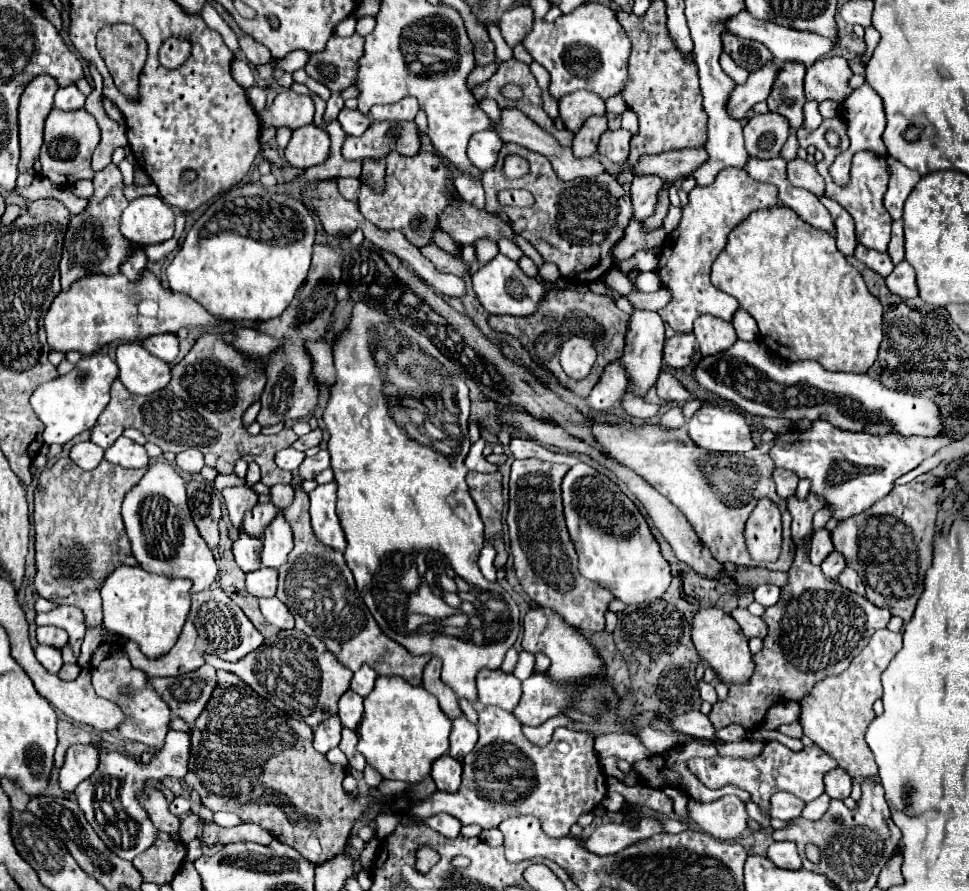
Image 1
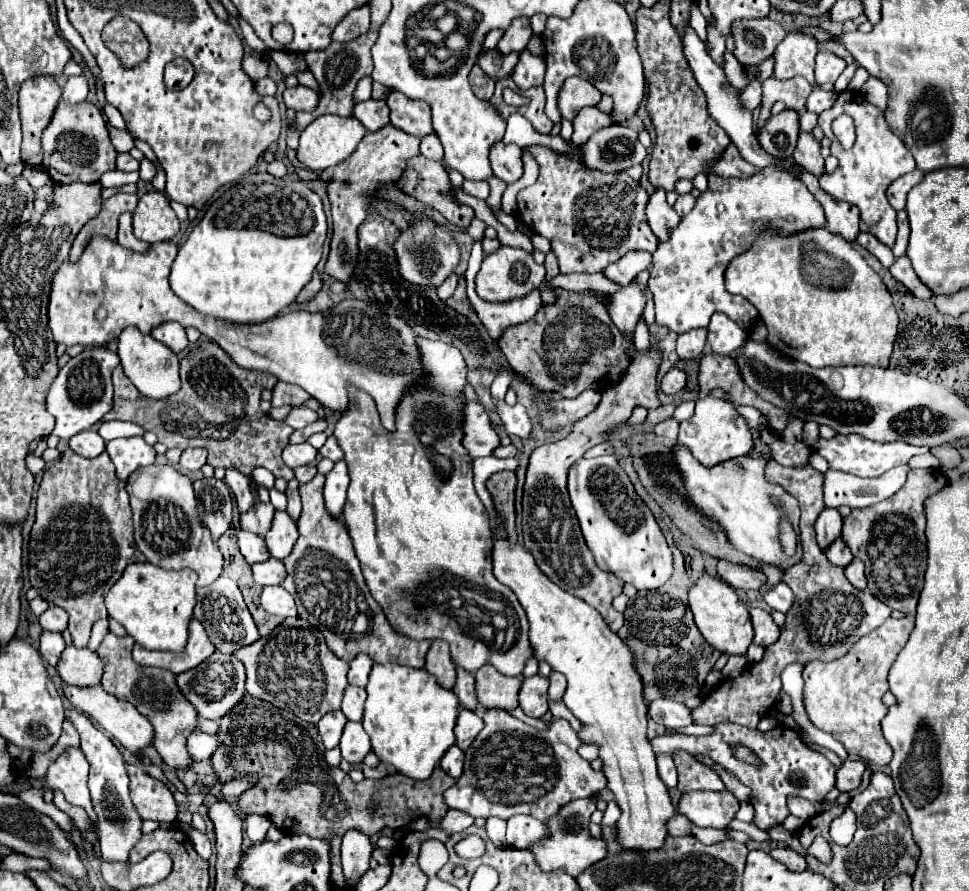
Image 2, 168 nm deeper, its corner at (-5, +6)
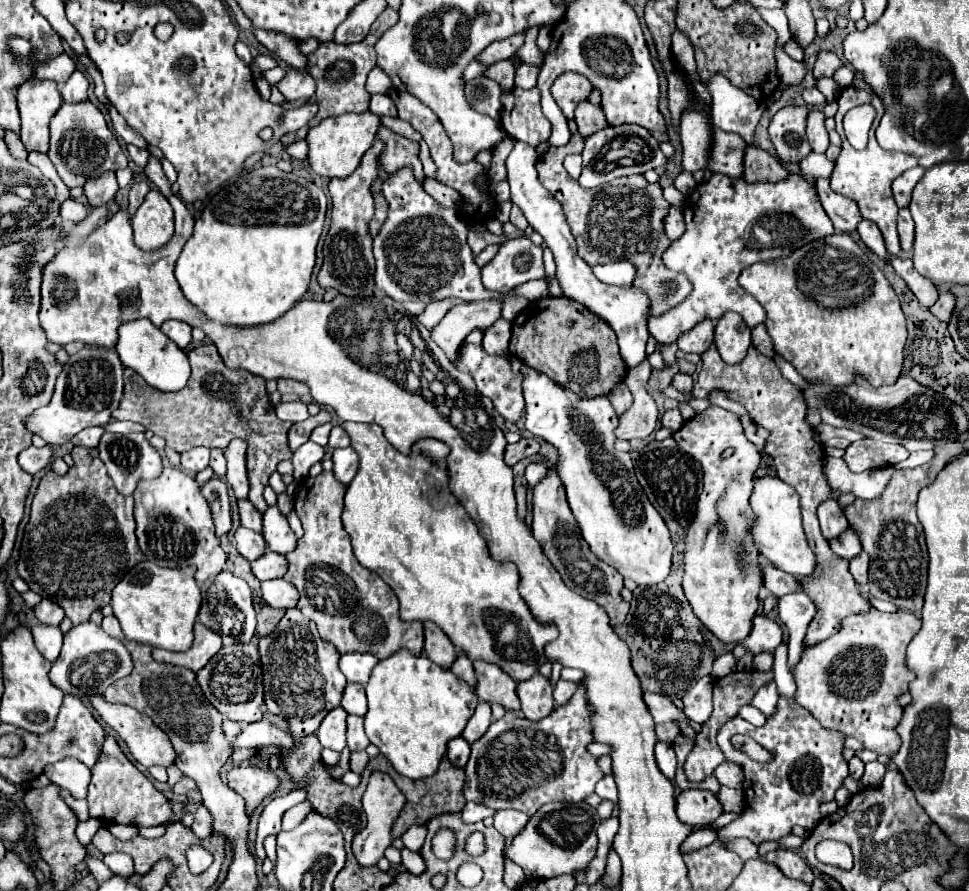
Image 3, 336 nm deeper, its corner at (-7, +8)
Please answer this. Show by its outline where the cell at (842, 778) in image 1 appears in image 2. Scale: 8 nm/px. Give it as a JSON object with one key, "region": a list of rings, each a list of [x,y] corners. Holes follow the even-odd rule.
{"region":[[[845,760],[843,766],[837,770],[837,788],[841,792],[849,792],[855,790],[861,784],[861,776],[865,772],[865,764],[863,762],[853,762],[853,760]]]}

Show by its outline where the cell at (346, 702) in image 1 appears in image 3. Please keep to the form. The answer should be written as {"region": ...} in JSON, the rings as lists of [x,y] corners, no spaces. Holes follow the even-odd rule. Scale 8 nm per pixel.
{"region":[[[347,684],[341,700],[341,708],[345,708],[349,714],[365,716],[367,714],[367,698],[365,688],[359,684]]]}

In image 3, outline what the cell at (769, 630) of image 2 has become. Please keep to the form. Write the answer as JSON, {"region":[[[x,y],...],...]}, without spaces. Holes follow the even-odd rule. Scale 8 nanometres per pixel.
{"region":[[[757,614],[753,618],[753,630],[751,636],[747,636],[747,640],[743,640],[743,646],[751,652],[751,654],[759,654],[759,652],[773,652],[783,640],[783,630],[781,626],[771,620],[765,614]]]}

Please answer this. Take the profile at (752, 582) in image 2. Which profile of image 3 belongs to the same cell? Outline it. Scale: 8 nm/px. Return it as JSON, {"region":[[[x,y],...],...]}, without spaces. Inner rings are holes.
{"region":[[[765,564],[765,568],[761,570],[763,574],[763,586],[775,594],[775,596],[785,596],[789,592],[795,592],[797,590],[797,580],[795,576],[775,568],[773,564]]]}

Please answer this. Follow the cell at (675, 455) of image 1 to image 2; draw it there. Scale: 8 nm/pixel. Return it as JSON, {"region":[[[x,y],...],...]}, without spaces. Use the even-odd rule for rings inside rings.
{"region":[[[679,444],[679,446],[675,446],[675,462],[683,474],[683,482],[687,486],[691,502],[703,514],[707,514],[709,518],[715,518],[727,530],[727,536],[737,550],[757,558],[763,564],[771,564],[781,570],[787,570],[789,566],[793,566],[801,560],[803,550],[799,538],[795,556],[787,556],[779,542],[779,522],[783,516],[787,516],[793,530],[798,536],[800,534],[800,508],[797,498],[791,496],[789,492],[785,492],[781,486],[765,480],[765,464],[767,462],[763,458],[755,460],[751,456],[743,456],[743,458],[729,460],[729,462],[723,462],[713,468],[705,468],[689,454],[689,450],[685,446]],[[773,498],[779,500],[781,508],[773,504]]]}

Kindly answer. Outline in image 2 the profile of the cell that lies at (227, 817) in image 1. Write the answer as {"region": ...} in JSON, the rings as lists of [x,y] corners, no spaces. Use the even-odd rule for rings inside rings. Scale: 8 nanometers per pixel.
{"region":[[[249,814],[245,818],[245,832],[249,836],[249,840],[253,844],[259,844],[265,840],[267,836],[267,830],[271,826],[271,820],[267,816],[257,816],[257,814]]]}

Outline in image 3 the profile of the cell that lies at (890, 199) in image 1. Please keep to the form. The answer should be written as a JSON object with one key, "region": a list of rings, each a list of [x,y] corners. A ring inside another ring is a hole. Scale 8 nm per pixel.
{"region":[[[911,168],[907,172],[903,172],[901,176],[897,176],[893,180],[893,196],[895,196],[895,202],[899,208],[907,208],[909,202],[911,202],[911,192],[913,192],[913,186],[915,182],[919,182],[919,178],[925,174],[923,168]]]}

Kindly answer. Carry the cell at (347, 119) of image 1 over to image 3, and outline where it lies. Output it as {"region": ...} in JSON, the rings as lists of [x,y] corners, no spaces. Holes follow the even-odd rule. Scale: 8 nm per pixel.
{"region":[[[373,94],[369,102],[369,110],[377,116],[397,116],[397,108],[387,94]]]}

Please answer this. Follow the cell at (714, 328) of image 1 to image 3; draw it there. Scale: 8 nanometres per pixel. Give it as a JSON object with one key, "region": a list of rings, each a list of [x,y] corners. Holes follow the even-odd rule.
{"region":[[[727,312],[717,320],[715,346],[727,364],[737,364],[745,358],[747,348],[751,346],[751,330],[739,314]]]}

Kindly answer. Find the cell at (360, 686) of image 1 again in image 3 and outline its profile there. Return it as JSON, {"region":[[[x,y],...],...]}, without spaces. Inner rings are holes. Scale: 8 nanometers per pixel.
{"region":[[[351,652],[351,654],[343,654],[339,660],[339,668],[345,674],[345,678],[349,682],[357,682],[357,684],[367,684],[369,674],[373,670],[373,666],[379,660],[371,654],[363,654],[363,652]]]}

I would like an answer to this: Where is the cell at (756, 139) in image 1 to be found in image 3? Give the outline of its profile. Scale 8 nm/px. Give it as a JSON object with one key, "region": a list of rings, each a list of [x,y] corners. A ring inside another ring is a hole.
{"region":[[[787,106],[773,116],[769,124],[769,136],[781,162],[797,164],[811,152],[811,146],[805,138],[807,114],[807,106]]]}

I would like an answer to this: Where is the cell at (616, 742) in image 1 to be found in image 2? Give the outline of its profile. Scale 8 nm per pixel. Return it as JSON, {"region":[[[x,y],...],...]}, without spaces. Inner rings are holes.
{"region":[[[723,722],[723,724],[717,724],[715,730],[707,736],[665,734],[665,736],[653,738],[651,746],[653,746],[655,754],[661,754],[661,752],[673,754],[675,750],[687,750],[693,756],[705,754],[705,756],[713,758],[717,764],[721,764],[725,770],[733,772],[745,786],[751,788],[749,802],[755,808],[753,826],[757,826],[761,830],[771,830],[775,826],[783,824],[783,820],[789,816],[789,808],[787,808],[789,796],[801,796],[801,798],[817,804],[825,798],[827,792],[831,792],[835,788],[833,764],[823,754],[811,750],[799,738],[799,734],[785,724],[779,724],[769,732],[761,732],[761,730],[753,730],[747,726],[737,726],[733,722]],[[731,744],[745,744],[747,748],[751,748],[759,756],[761,764],[751,766],[747,762],[737,760],[729,748]]]}

